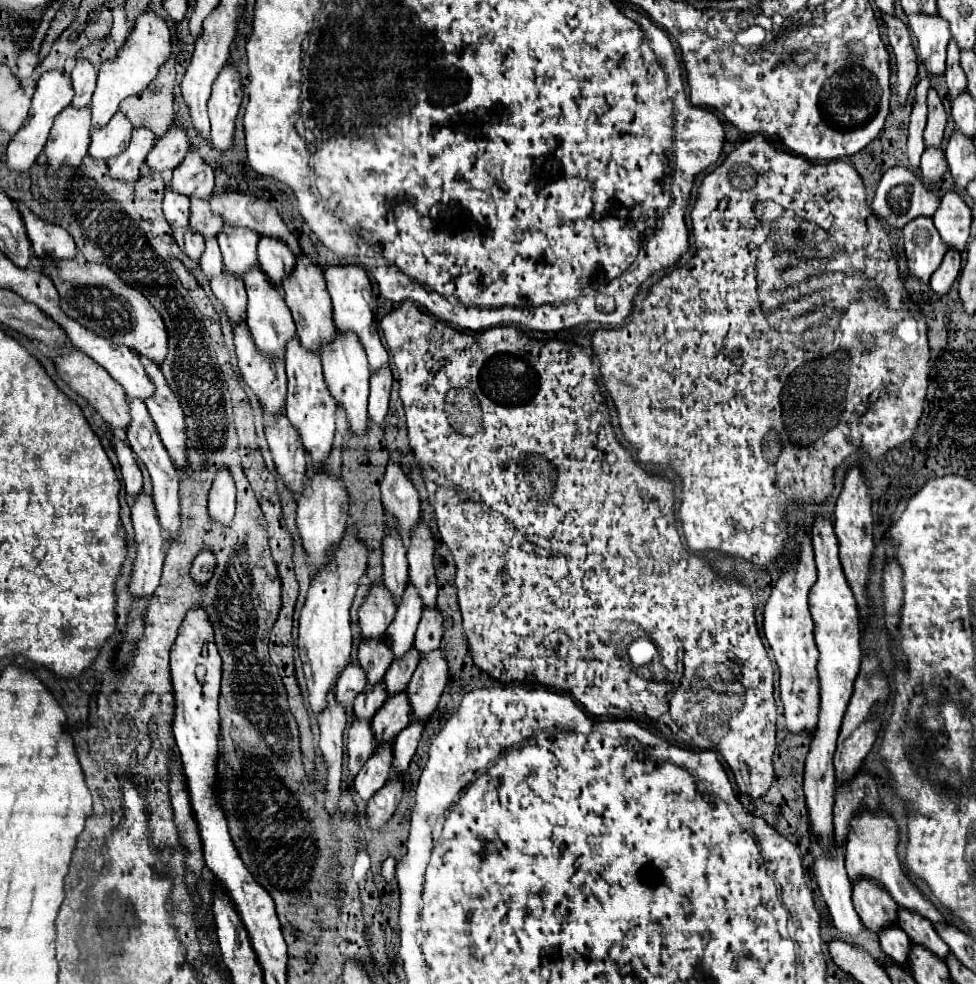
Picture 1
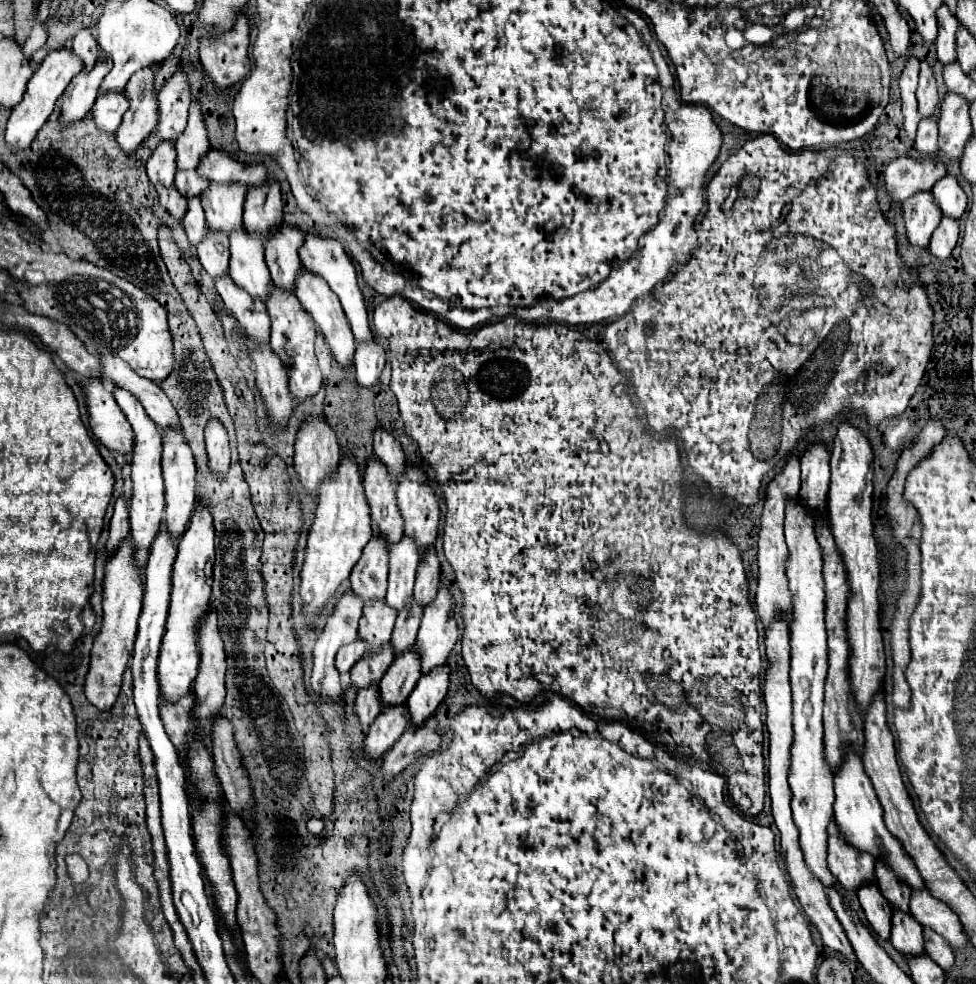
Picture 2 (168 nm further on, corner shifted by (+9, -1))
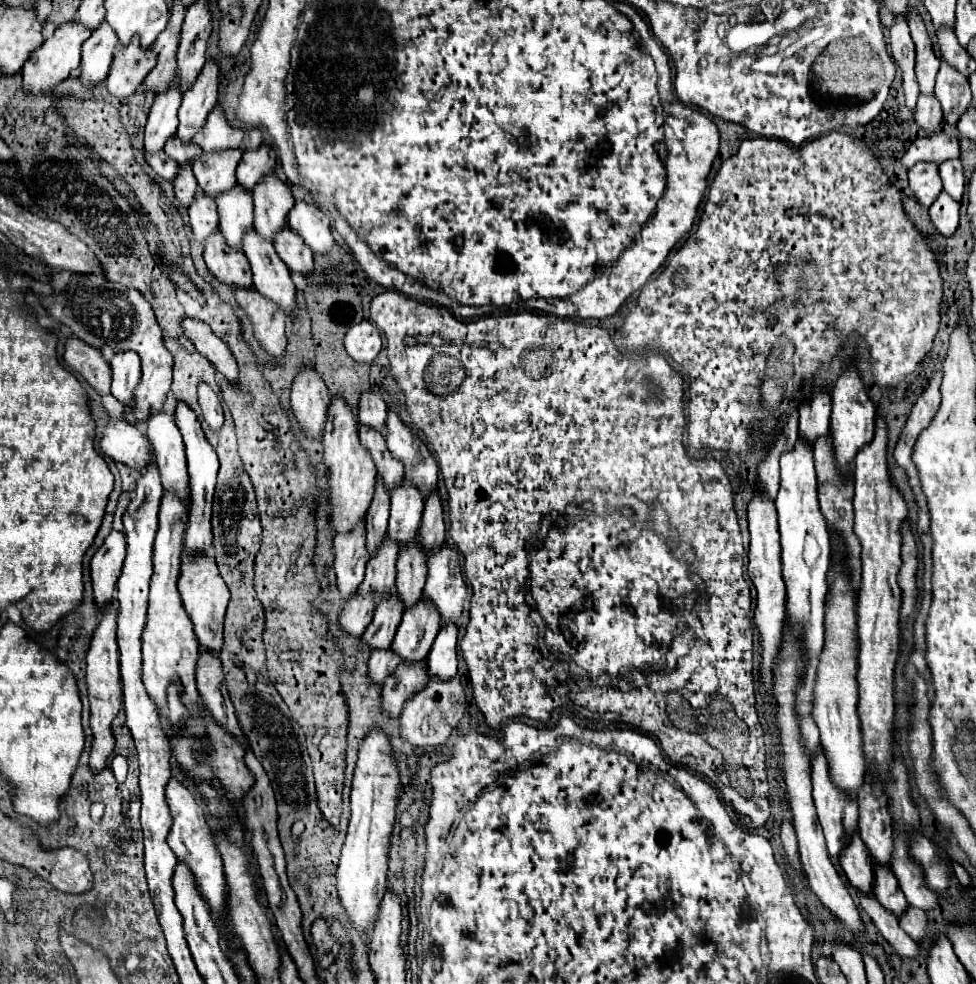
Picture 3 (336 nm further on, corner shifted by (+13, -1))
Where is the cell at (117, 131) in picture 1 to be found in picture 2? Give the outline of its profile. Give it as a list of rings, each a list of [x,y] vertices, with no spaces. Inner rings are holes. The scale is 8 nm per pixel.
[[[102,93],[98,95],[94,107],[92,107],[92,117],[96,125],[108,133],[114,133],[120,123],[122,123],[122,113],[128,109],[126,93]]]

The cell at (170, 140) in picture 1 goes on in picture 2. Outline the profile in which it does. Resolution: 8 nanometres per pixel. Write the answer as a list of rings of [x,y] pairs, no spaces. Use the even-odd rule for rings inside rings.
[[[178,69],[158,91],[158,105],[160,105],[160,125],[158,137],[172,139],[182,133],[188,121],[188,107],[190,107],[190,83],[182,69]]]

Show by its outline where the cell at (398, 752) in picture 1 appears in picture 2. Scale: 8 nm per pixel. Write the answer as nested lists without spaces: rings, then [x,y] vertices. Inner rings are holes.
[[[438,665],[438,669],[432,669],[426,673],[426,677],[420,677],[418,685],[408,697],[408,709],[410,709],[410,723],[420,725],[438,709],[438,705],[444,701],[448,693],[448,681],[450,681],[450,667]]]

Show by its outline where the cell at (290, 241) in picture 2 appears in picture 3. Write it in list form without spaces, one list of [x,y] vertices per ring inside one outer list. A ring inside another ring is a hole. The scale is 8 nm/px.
[[[274,175],[266,185],[258,185],[252,193],[254,197],[254,229],[256,233],[274,243],[276,235],[286,227],[288,213],[294,207],[290,189]]]

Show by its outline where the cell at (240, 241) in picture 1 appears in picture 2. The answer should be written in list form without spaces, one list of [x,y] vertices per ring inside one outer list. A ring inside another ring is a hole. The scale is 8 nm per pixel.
[[[210,181],[208,189],[200,195],[208,225],[226,235],[230,235],[232,229],[242,227],[244,197],[246,189],[242,189],[242,185],[214,185],[214,181]]]

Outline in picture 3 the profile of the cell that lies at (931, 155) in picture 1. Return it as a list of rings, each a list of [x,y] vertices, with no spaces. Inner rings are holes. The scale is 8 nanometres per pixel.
[[[918,97],[918,105],[914,111],[914,119],[916,125],[926,133],[926,135],[934,135],[940,131],[942,125],[942,109],[938,105],[938,101],[934,101],[934,97]]]

